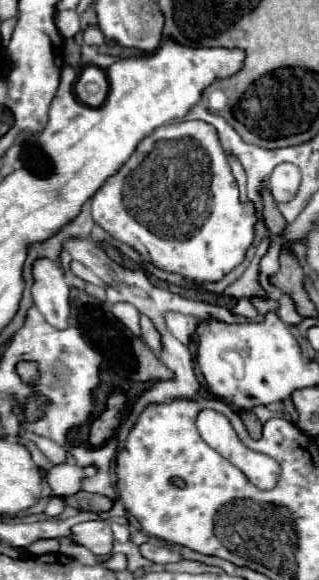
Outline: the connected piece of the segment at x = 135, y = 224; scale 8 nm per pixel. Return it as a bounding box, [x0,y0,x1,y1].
[91,121,255,281]

